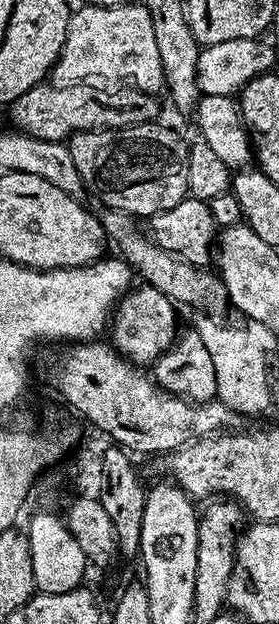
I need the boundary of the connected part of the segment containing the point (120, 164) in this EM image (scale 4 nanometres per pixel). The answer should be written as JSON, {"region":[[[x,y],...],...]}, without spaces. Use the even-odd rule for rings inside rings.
{"region":[[[140,122],[117,130],[85,130],[68,140],[76,172],[87,191],[95,194],[105,209],[123,210],[146,220],[168,208],[176,208],[180,200],[188,197],[187,143],[182,143],[176,131],[158,125]]]}

